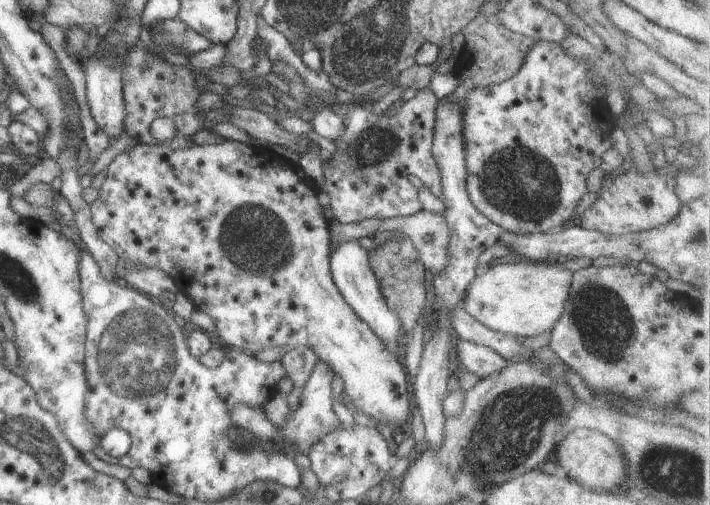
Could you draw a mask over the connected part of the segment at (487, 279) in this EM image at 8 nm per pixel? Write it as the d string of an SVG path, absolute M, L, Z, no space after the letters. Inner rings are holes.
M502 259L496 261L485 274L476 276L466 288L462 302L468 316L484 324L492 332L524 340L552 331L564 311L564 304L574 279L562 264Z

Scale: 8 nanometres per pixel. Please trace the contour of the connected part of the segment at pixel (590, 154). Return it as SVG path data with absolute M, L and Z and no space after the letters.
M538 41L532 44L532 48L528 50L528 54L522 60L520 70L512 78L508 78L508 80L504 80L504 82L500 82L492 88L484 88L484 90L478 88L476 92L472 90L466 98L464 116L461 118L463 144L466 144L464 147L467 171L466 191L476 210L480 214L484 214L492 224L502 228L507 235L546 234L546 232L552 232L567 226L578 202L588 193L586 180L590 172L601 166L602 155L605 152L614 149L615 145L612 142L614 141L613 136L616 135L616 129L615 125L612 124L612 114L606 100L612 89L599 78L592 80L592 76L588 76L588 68L589 65L584 63L584 58L570 56L560 44Z

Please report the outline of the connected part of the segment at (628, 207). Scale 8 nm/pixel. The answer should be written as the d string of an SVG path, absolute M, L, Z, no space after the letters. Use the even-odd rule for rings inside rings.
M631 169L624 174L609 174L603 181L596 202L582 214L577 224L584 230L596 230L606 236L616 237L656 228L658 224L674 218L682 208L674 186L676 174L666 170L650 170L646 174L638 174L635 169Z

